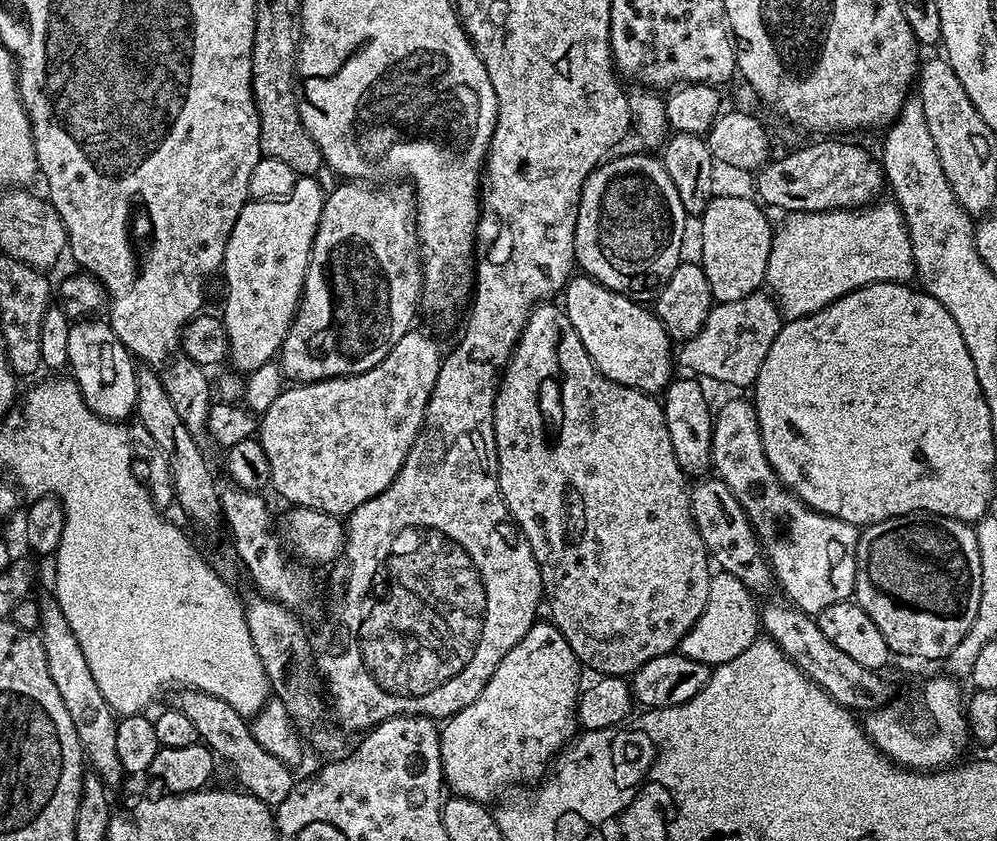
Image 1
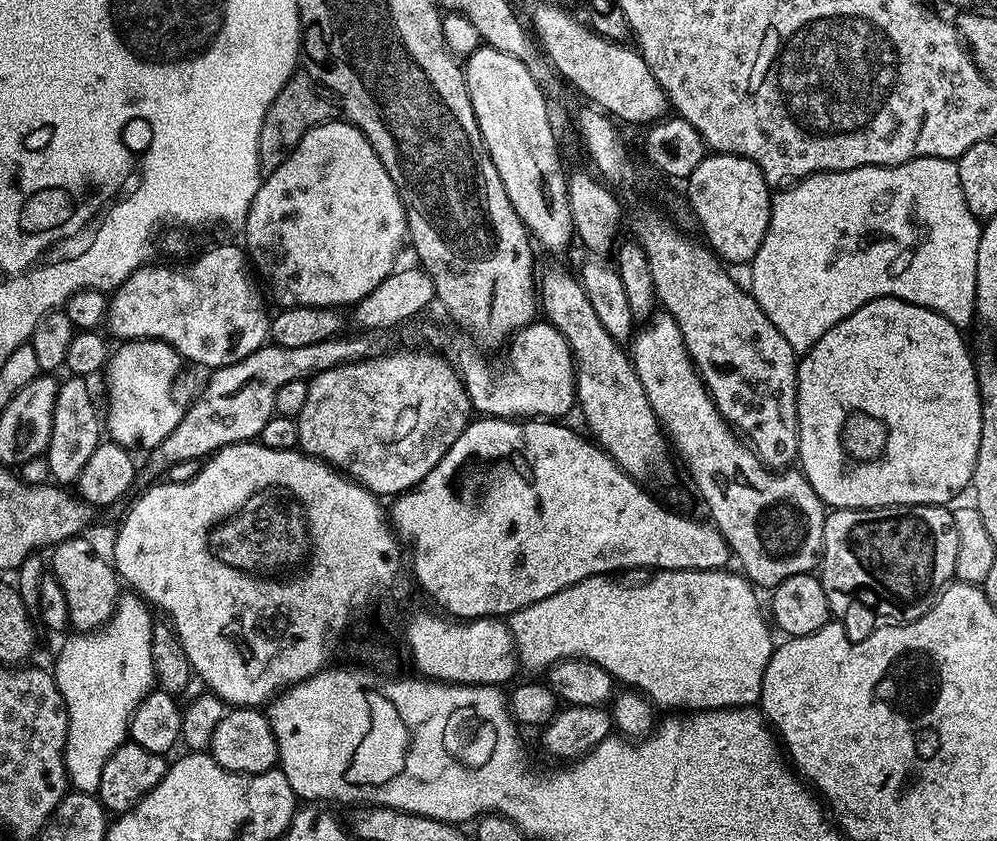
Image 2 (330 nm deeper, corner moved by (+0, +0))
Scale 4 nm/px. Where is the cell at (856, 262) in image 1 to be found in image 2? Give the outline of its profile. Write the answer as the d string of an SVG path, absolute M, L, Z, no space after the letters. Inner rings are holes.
M923 156L917 160L911 160L905 164L895 164L889 168L882 166L862 166L854 170L842 170L841 172L816 172L812 176L807 176L804 180L791 185L783 190L777 191L772 196L772 209L770 210L770 218L768 219L768 229L762 238L762 246L758 246L758 254L750 261L750 269L752 268L752 288L750 287L750 295L758 302L758 306L766 314L766 318L770 318L770 322L774 322L774 326L778 330L778 334L782 334L782 338L786 338L786 342L790 342L790 346L798 354L803 354L816 345L818 338L822 338L822 334L826 334L826 330L830 330L838 322L842 322L850 314L854 314L854 310L858 310L862 306L866 306L872 300L881 300L889 296L895 300L905 300L914 306L922 306L934 310L938 314L945 316L955 328L967 329L968 323L973 323L976 314L976 267L978 266L978 242L980 241L981 221L973 215L966 206L966 198L962 194L962 182L958 178L958 163L956 160L947 160L946 158L934 158L933 156Z

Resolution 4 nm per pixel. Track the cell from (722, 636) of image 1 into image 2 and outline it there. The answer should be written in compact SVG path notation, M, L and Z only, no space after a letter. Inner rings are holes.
M674 570L673 572L657 571L649 580L641 584L632 584L627 588L619 584L619 579L609 578L607 575L591 576L574 586L566 586L566 590L558 590L558 594L550 594L550 598L542 598L542 602L534 602L522 610L507 617L508 633L512 636L512 643L519 667L528 672L540 672L552 667L559 660L588 660L592 664L602 666L611 674L613 681L620 680L629 689L643 694L653 705L661 704L668 710L683 710L685 713L705 712L715 708L747 708L755 705L761 699L760 687L762 678L766 674L766 666L772 657L774 639L768 633L769 621L760 613L760 600L756 597L757 589L751 580L739 571L733 570Z

